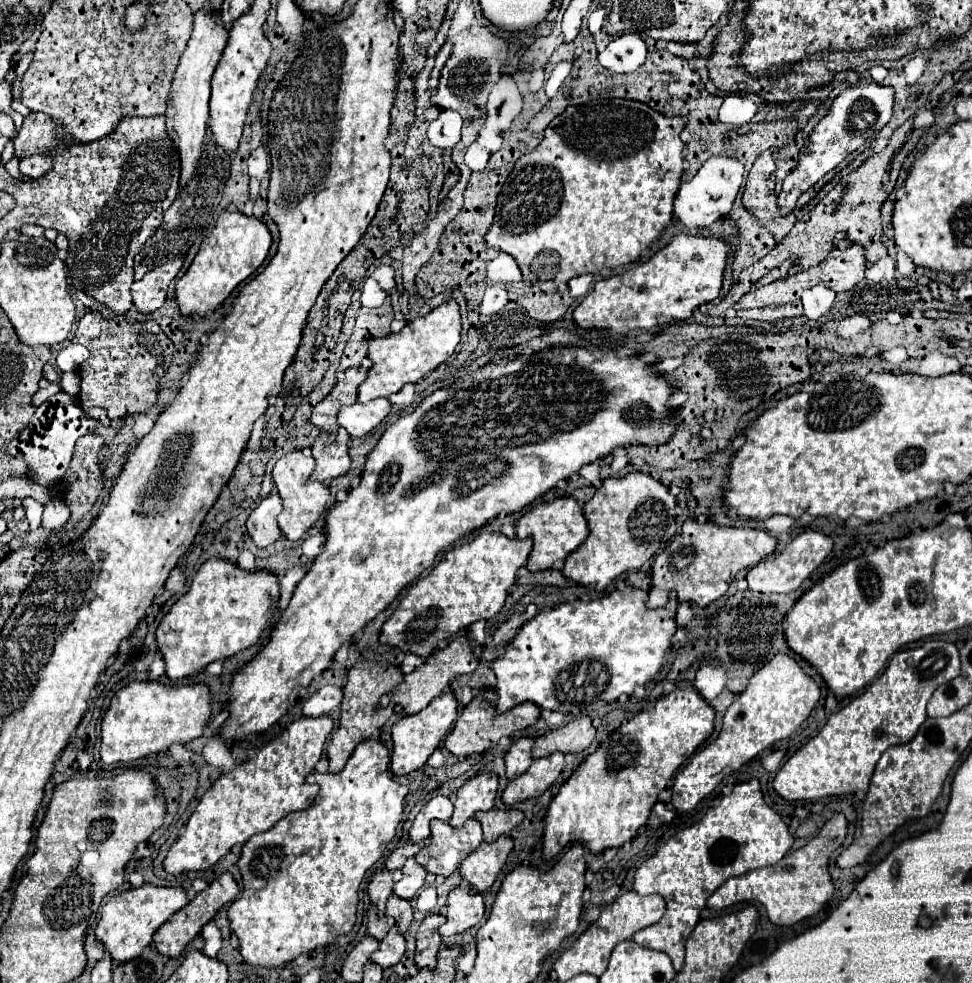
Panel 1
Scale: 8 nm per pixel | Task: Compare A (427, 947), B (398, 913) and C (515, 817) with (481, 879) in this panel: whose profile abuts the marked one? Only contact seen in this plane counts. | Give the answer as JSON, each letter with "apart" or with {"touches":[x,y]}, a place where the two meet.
{"A":"apart","B":"apart","C":{"touches":[497,839]}}

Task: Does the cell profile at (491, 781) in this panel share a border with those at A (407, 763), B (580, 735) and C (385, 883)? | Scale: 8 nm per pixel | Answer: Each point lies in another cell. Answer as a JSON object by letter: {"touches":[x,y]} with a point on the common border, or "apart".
{"A":"apart","B":"apart","C":"apart"}

